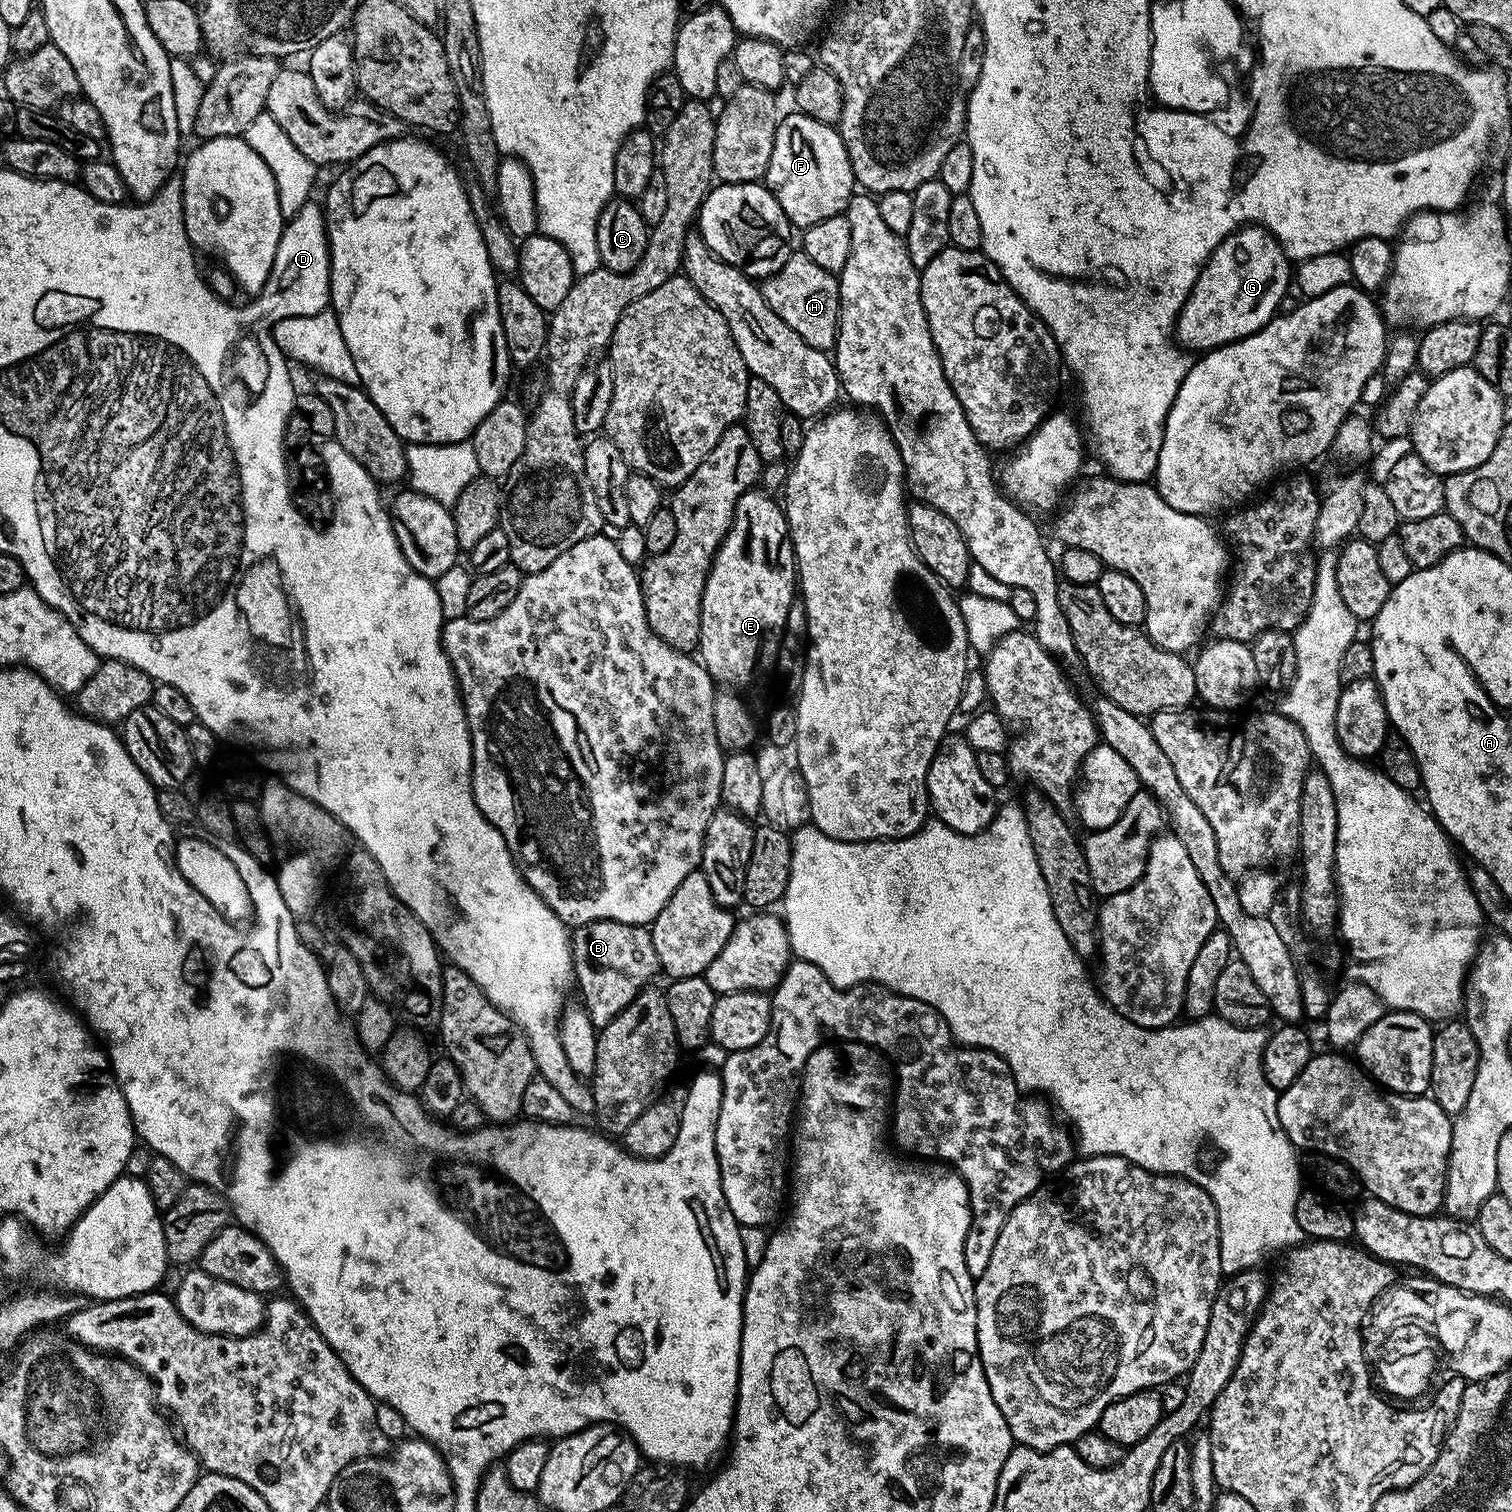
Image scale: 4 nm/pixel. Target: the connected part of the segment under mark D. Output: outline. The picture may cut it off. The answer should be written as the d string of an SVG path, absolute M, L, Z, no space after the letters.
M309 200L304 203L298 214L292 216L284 226L282 238L279 239L278 251L275 254L274 264L271 272L263 284L263 290L255 293L255 296L248 304L235 306L233 303L226 303L226 314L234 323L236 328L242 331L249 331L251 335L268 332L274 325L286 318L310 317L311 314L318 314L325 311L331 303L331 243L328 220L325 209Z

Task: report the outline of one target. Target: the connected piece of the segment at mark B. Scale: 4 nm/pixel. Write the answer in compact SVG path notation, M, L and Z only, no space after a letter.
M613 920L581 924L571 933L574 984L580 987L579 999L595 1028L605 1028L649 983L648 975L657 971L652 934L647 927Z

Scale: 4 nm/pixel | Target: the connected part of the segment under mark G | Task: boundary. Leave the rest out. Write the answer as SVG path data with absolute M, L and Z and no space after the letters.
M1241 226L1236 231L1231 232L1221 244L1212 251L1212 257L1209 258L1208 263L1200 272L1199 278L1196 280L1196 285L1192 288L1192 295L1188 297L1187 302L1184 303L1184 308L1180 311L1178 323L1174 329L1174 336L1177 341L1185 349L1193 350L1192 348L1200 348L1199 350L1211 350L1213 348L1220 348L1224 344L1232 344L1235 340L1246 338L1250 334L1260 331L1273 316L1277 315L1280 303L1284 300L1284 295L1287 294L1288 288L1290 292L1290 281L1294 276L1294 268L1290 263L1290 257L1287 252L1276 252L1276 247L1280 245L1280 241L1263 226Z

